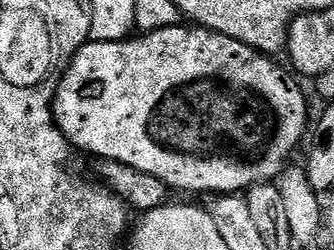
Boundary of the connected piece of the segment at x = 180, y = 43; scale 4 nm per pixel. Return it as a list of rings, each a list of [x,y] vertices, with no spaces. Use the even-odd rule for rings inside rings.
[[[178,25],[141,33],[118,43],[90,41],[78,49],[77,56],[69,62],[65,76],[61,78],[57,96],[53,98],[53,118],[57,121],[58,129],[74,148],[82,147],[83,150],[98,155],[98,160],[101,161],[122,163],[131,169],[139,169],[139,173],[151,173],[151,177],[159,177],[159,181],[163,181],[174,192],[214,191],[212,194],[217,197],[244,193],[258,183],[272,184],[280,176],[292,160],[289,158],[296,153],[301,138],[302,143],[306,138],[307,128],[311,123],[309,103],[305,100],[300,85],[296,83],[298,80],[288,79],[284,69],[273,59],[276,58],[270,57],[266,52],[257,51],[251,45],[243,45],[243,41],[235,41],[231,37],[196,25]]]

